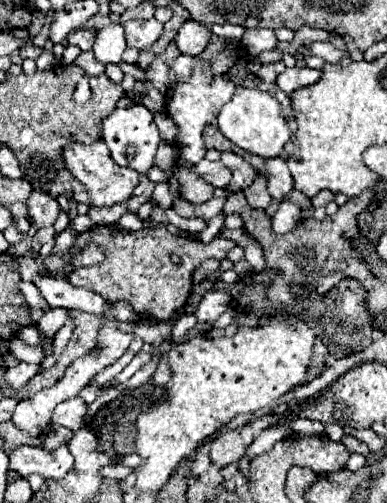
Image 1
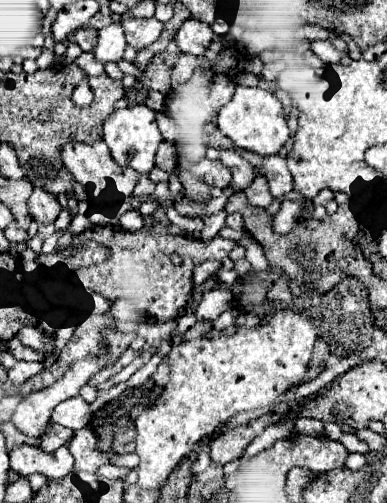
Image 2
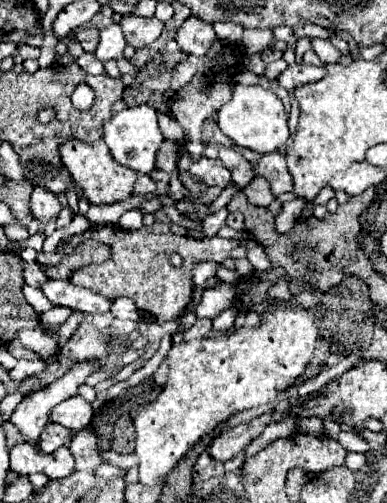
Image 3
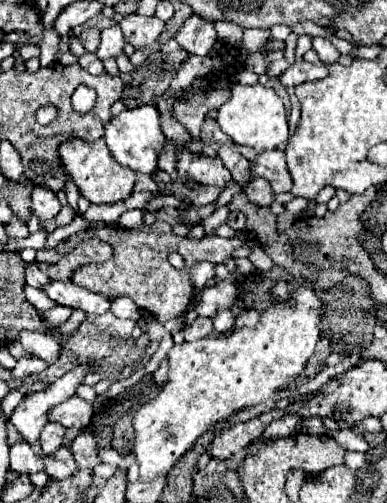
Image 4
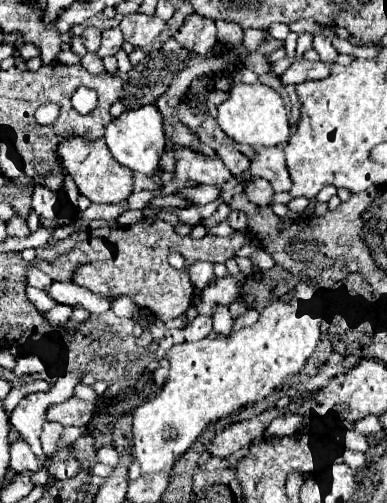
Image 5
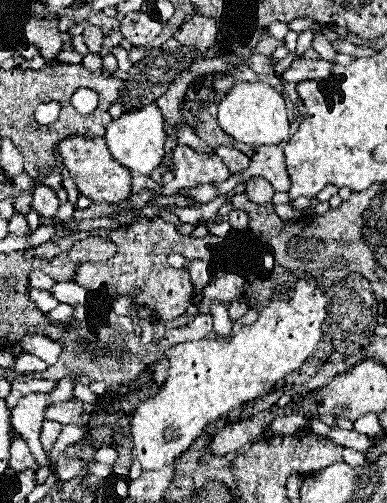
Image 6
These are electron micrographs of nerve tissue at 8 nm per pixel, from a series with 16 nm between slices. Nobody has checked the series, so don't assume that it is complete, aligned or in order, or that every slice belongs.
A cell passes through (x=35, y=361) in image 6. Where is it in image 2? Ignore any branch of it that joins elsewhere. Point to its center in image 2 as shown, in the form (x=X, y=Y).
(x=24, y=371)

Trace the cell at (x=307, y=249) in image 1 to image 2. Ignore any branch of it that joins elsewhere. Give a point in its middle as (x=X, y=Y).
(x=317, y=253)

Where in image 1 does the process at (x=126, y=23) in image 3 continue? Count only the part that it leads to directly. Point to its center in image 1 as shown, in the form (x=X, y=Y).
(x=139, y=34)

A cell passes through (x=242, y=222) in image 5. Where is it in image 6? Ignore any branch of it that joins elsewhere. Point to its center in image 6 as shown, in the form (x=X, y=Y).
(x=238, y=220)

